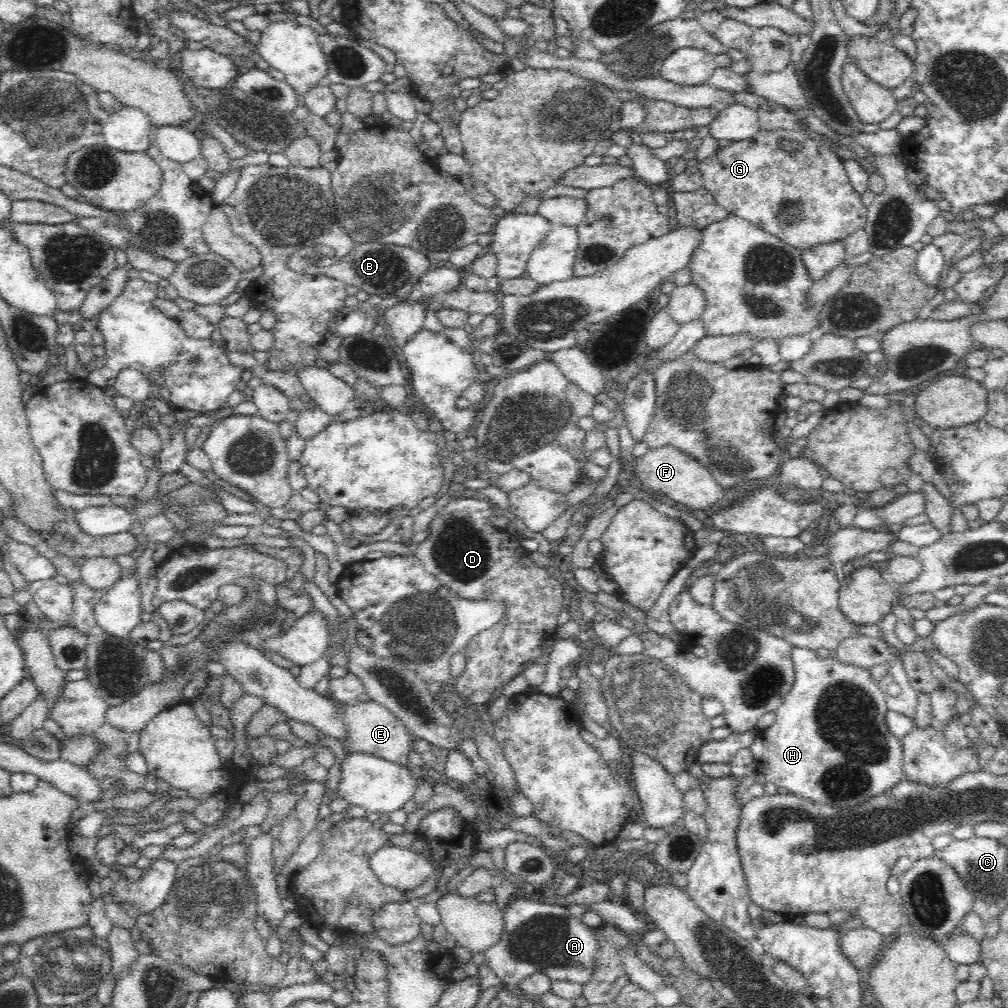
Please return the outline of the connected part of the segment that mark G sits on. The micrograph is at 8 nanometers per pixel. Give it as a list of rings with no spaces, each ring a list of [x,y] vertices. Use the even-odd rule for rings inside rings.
[[[760,129],[748,140],[720,148],[714,156],[700,161],[697,167],[702,172],[705,189],[729,215],[755,224],[801,253],[816,245],[844,242],[852,233],[866,226],[868,206],[862,203],[862,194],[851,185],[844,160],[828,146],[798,131]],[[783,140],[795,141],[798,150],[783,150]]]

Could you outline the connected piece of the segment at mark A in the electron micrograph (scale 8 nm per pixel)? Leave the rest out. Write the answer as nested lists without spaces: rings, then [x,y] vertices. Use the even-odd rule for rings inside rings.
[[[520,896],[510,901],[510,905],[503,913],[504,928],[498,942],[490,948],[482,950],[486,964],[494,971],[506,985],[517,986],[522,980],[534,974],[544,974],[551,981],[567,981],[586,986],[592,982],[595,970],[595,956],[599,951],[599,942],[595,937],[594,928],[582,922],[581,918],[570,915],[566,906],[557,905],[551,900],[543,901],[539,896],[524,898]]]

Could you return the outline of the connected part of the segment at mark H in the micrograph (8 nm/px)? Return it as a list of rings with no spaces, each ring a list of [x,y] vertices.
[[[793,648],[791,651],[791,660],[795,666],[795,683],[793,689],[786,695],[786,700],[775,710],[776,720],[773,725],[763,730],[756,729],[755,740],[752,740],[750,749],[752,756],[755,757],[754,766],[758,772],[764,774],[767,783],[773,783],[780,788],[784,788],[786,792],[804,798],[809,798],[813,802],[821,802],[829,804],[836,808],[846,808],[856,806],[860,802],[866,802],[868,798],[882,795],[884,792],[890,791],[896,784],[903,779],[903,745],[899,738],[896,738],[885,723],[885,714],[887,712],[887,700],[884,693],[880,691],[880,687],[872,681],[868,669],[854,668],[852,665],[844,665],[837,660],[835,654],[829,656],[820,656],[820,652],[808,650],[806,648]]]

